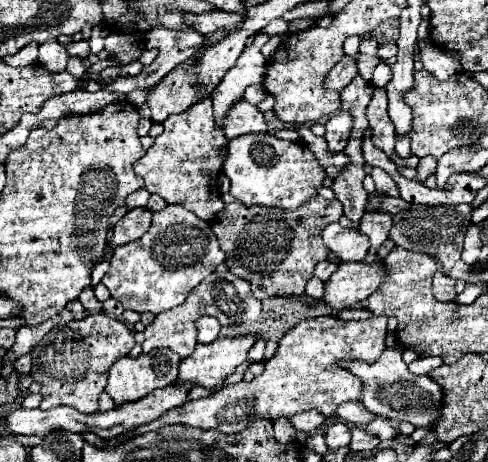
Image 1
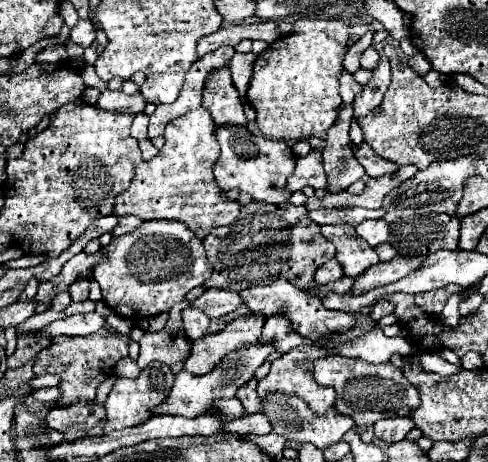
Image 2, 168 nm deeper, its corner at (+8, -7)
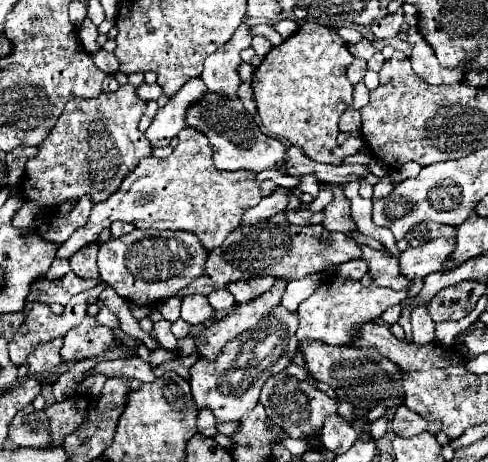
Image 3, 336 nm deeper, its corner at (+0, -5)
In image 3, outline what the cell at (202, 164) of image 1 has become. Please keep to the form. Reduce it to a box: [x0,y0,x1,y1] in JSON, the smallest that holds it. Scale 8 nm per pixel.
[56,127,260,259]

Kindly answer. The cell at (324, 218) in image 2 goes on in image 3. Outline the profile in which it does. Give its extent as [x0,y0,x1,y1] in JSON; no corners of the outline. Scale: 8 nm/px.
[286,209,312,225]

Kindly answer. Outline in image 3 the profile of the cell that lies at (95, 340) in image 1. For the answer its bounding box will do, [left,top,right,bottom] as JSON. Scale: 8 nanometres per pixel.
[60,317,124,361]

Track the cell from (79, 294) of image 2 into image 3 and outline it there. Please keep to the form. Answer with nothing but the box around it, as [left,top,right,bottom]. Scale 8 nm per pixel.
[70,243,100,279]

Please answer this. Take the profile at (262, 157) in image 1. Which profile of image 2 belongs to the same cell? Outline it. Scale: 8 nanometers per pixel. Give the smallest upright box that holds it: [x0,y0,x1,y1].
[214,123,296,203]

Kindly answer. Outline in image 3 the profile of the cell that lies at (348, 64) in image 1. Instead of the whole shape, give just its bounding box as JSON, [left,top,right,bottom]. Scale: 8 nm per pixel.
[372,9,404,39]

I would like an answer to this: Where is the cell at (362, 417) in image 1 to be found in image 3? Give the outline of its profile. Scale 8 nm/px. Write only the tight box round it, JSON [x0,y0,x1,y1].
[390,405,440,437]

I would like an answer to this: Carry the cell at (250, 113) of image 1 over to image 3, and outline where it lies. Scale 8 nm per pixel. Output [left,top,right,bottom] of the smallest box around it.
[200,23,252,99]

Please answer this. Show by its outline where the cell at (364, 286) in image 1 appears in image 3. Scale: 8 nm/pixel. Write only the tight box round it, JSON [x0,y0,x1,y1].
[400,239,454,281]

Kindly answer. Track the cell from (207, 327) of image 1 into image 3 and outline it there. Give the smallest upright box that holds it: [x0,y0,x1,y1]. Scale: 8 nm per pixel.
[182,295,214,325]

